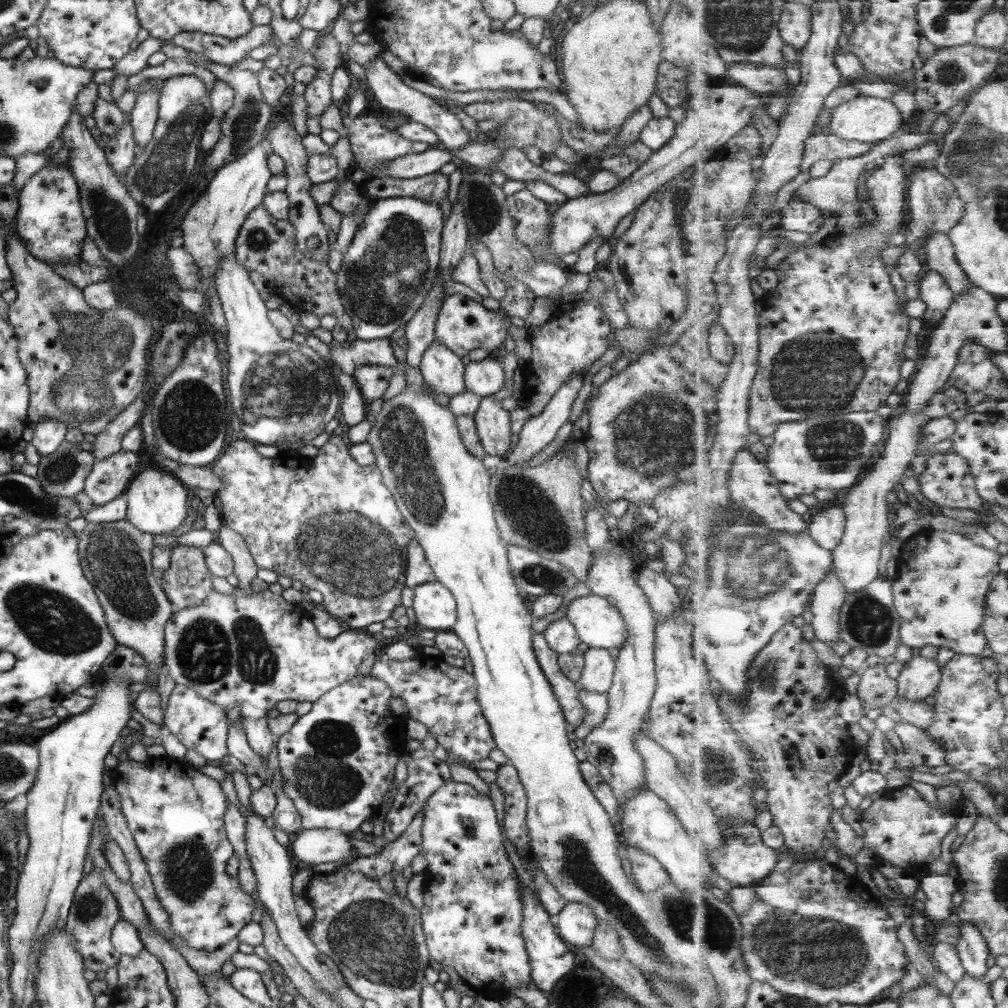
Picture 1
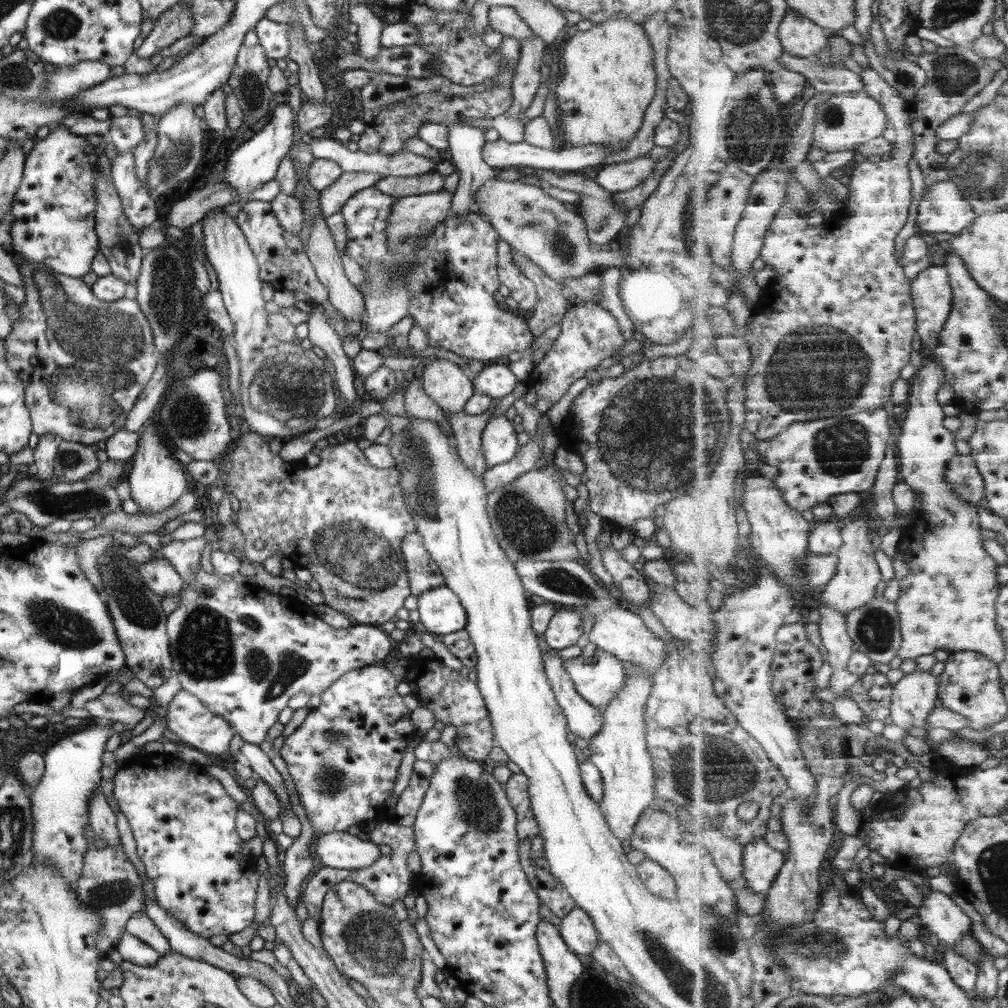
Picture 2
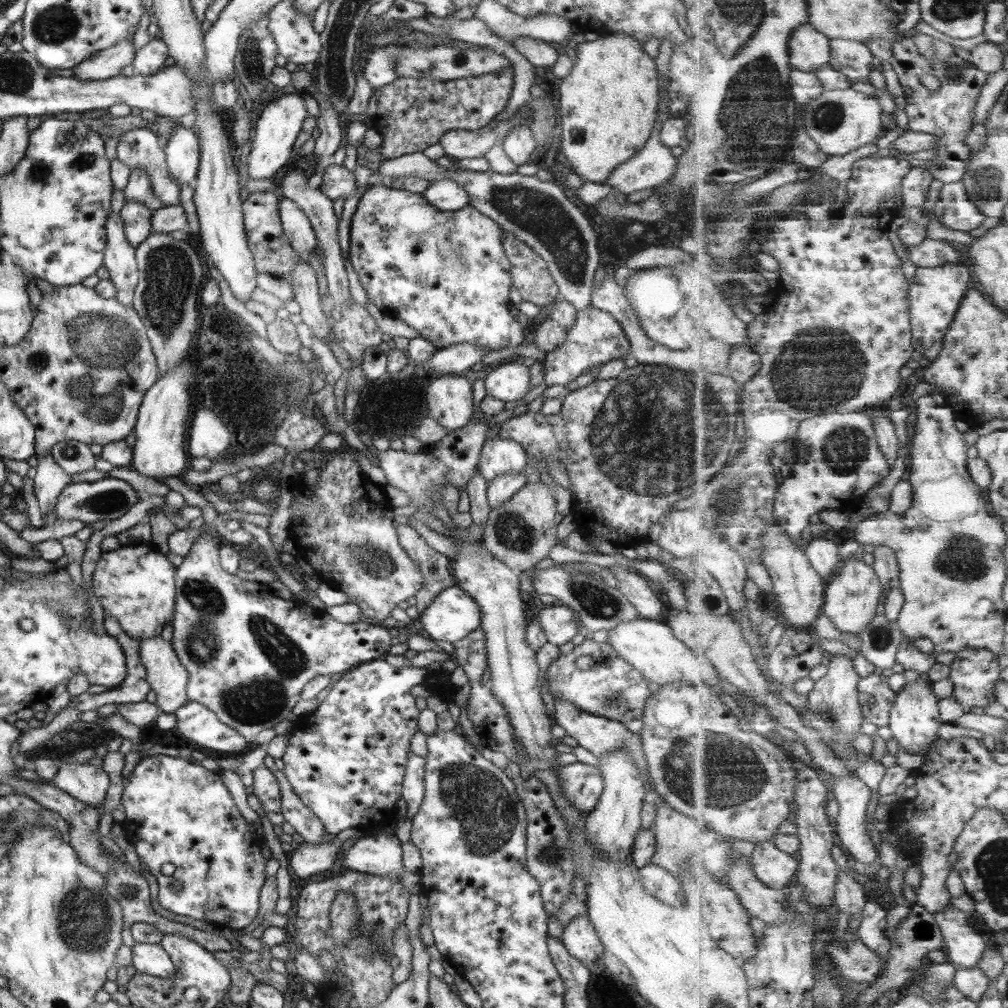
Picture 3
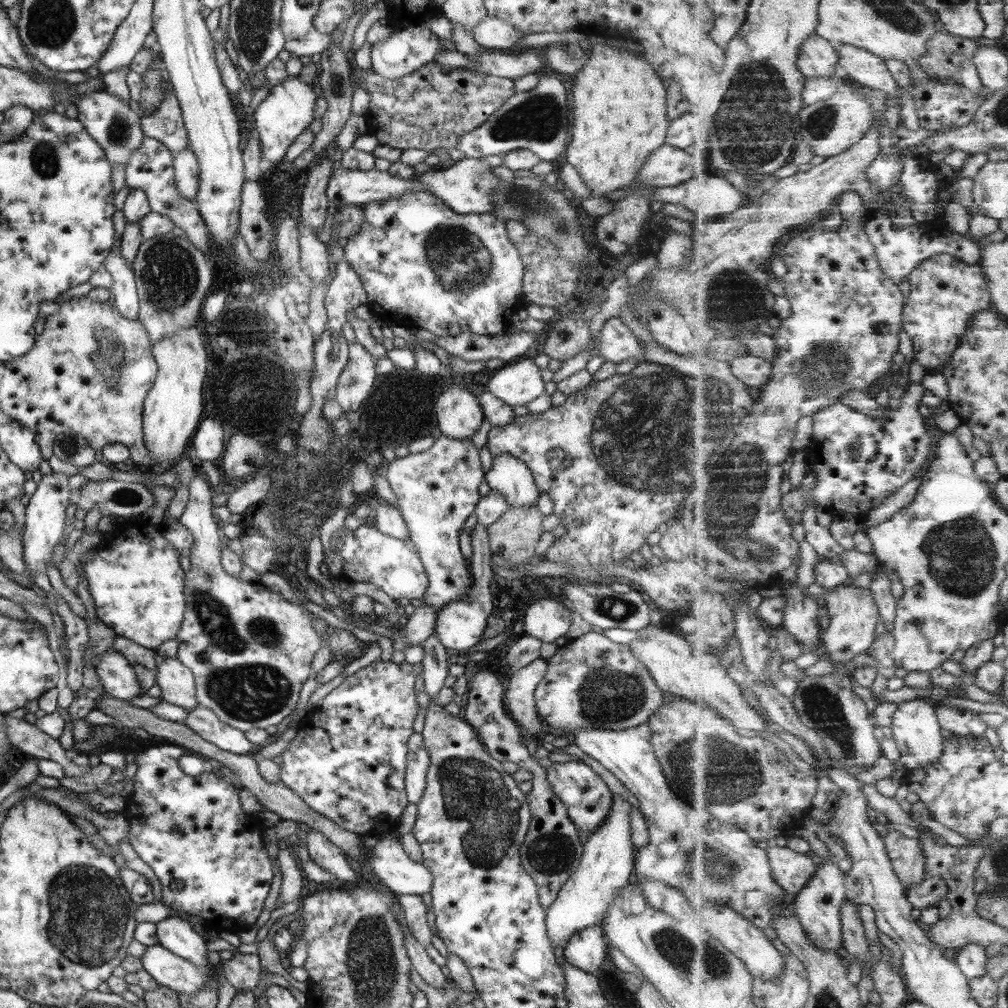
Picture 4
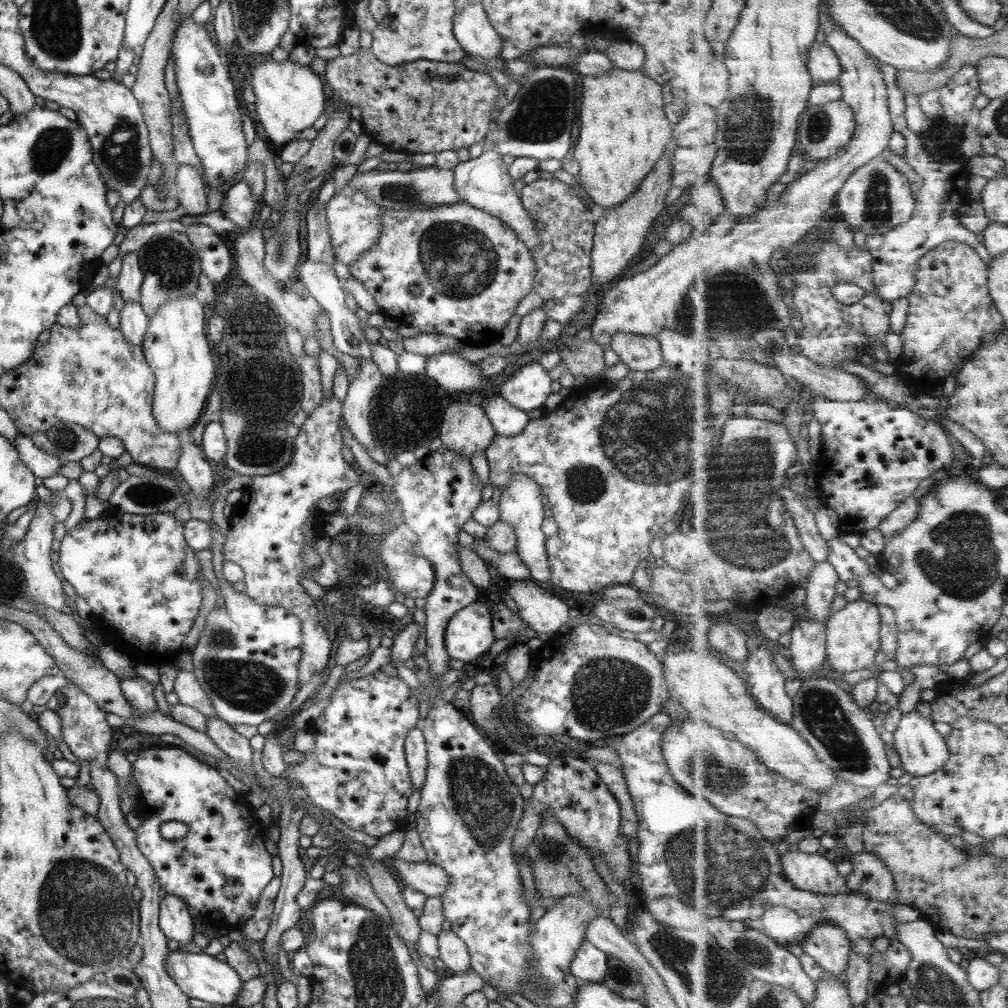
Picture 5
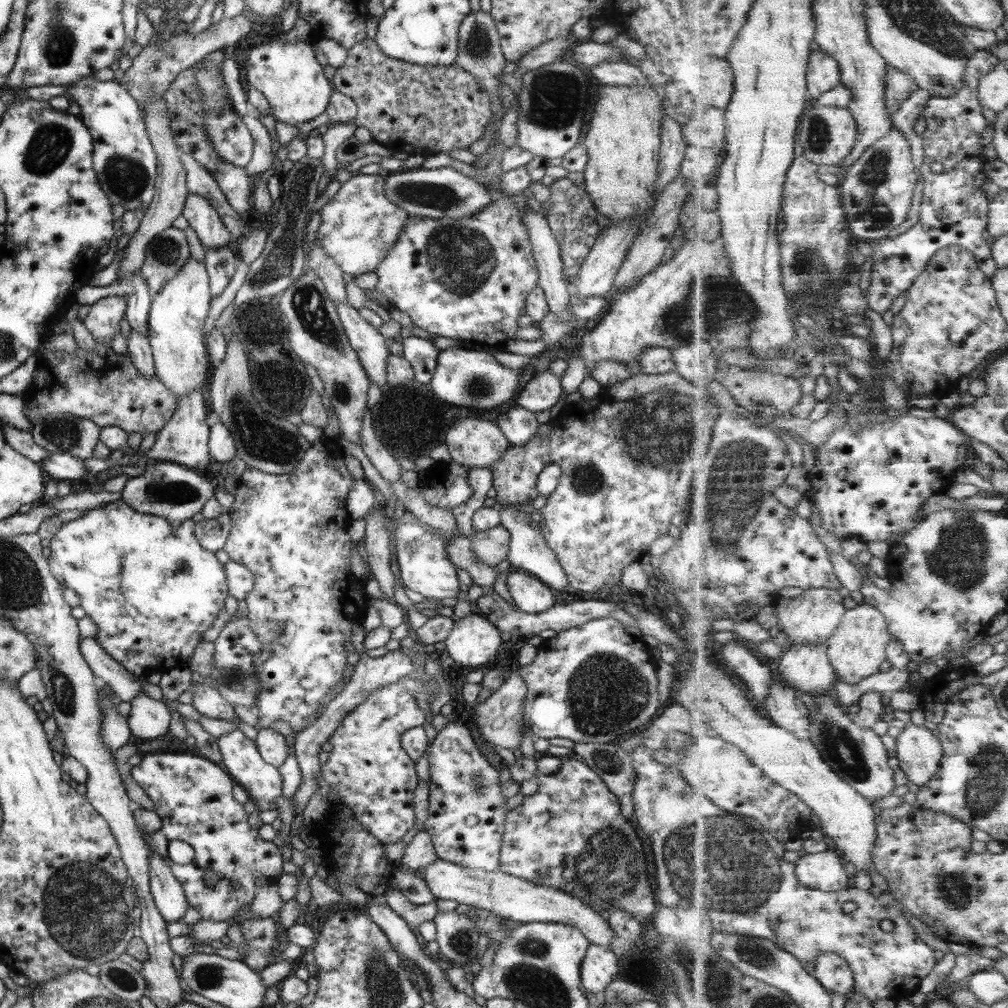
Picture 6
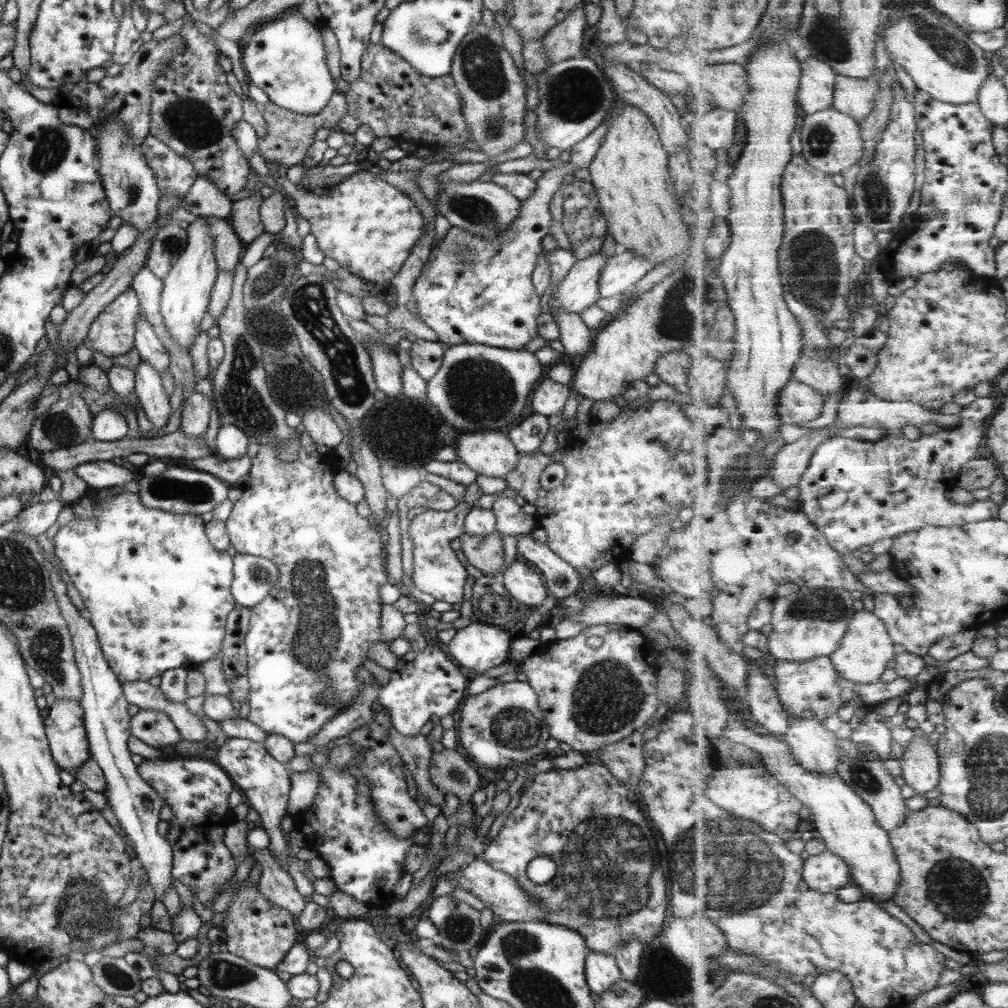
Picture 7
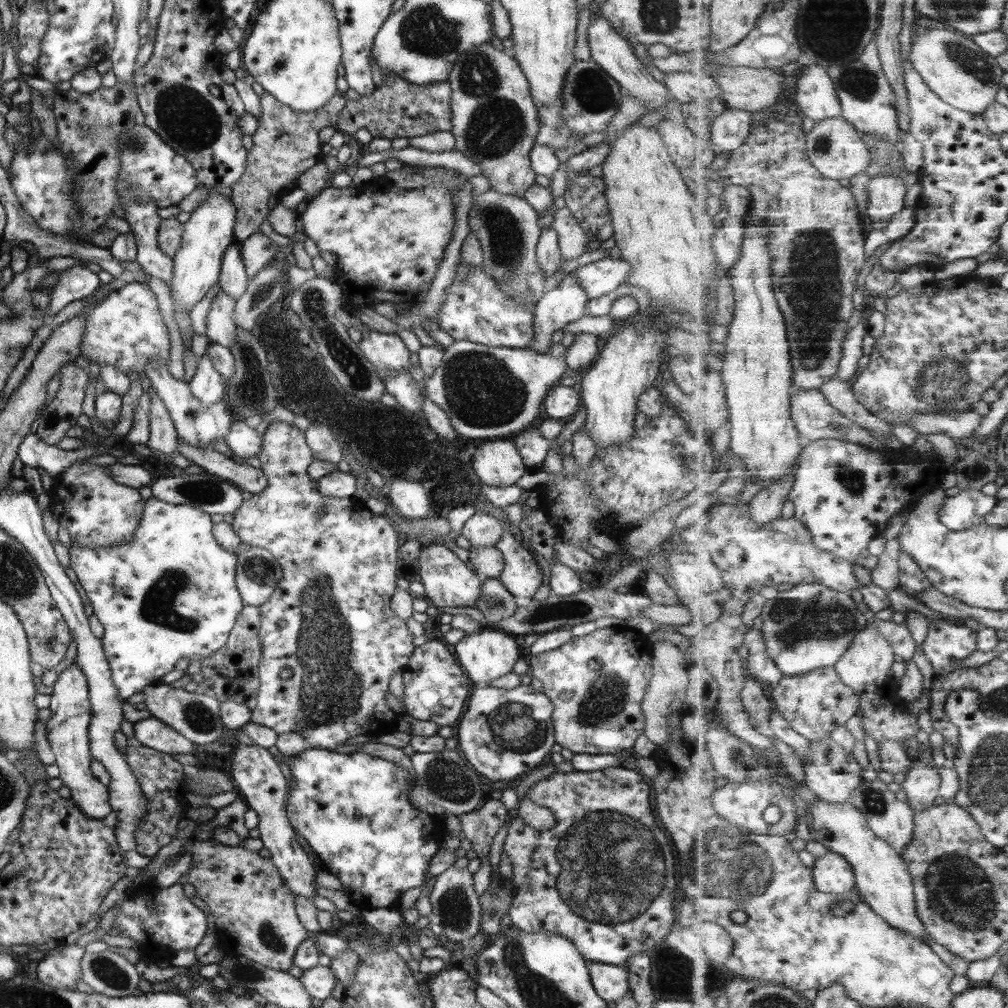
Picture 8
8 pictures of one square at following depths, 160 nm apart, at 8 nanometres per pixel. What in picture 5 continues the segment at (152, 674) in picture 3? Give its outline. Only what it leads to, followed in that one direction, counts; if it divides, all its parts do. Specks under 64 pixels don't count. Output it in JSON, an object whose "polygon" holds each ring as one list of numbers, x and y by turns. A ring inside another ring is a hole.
{"polygon":[[176,667,172,693,177,697,179,704,193,707,205,717,216,718,209,699,204,695,197,679,191,671]]}

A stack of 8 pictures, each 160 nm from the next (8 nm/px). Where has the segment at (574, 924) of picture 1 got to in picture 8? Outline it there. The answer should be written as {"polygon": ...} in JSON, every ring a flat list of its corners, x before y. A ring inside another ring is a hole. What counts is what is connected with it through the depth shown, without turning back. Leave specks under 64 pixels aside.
{"polygon":[[588,963,589,979,597,997,608,1003,614,1003,629,993,627,972,620,966]]}

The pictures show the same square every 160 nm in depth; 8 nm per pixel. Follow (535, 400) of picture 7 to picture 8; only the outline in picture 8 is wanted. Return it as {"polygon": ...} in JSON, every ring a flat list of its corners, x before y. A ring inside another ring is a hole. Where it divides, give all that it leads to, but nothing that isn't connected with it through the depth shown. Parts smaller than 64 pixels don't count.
{"polygon":[[555,384,551,387,542,400,543,412,548,418,566,421,582,407,578,392,569,386]]}

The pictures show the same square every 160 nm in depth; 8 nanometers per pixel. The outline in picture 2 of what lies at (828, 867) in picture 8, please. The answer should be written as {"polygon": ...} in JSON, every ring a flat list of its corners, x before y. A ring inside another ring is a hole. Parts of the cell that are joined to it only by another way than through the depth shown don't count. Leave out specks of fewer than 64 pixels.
{"polygon":[[764,838,755,839,744,846,743,874,755,893,766,894,774,885,784,867,784,851,773,848]]}

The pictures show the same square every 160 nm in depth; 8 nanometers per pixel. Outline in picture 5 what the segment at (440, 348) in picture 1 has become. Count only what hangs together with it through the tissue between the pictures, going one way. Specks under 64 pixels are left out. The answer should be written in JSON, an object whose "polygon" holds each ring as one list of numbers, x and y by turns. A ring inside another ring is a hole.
{"polygon":[[451,402,444,408,439,438,449,452,469,457,483,452,494,430,481,406,469,402]]}

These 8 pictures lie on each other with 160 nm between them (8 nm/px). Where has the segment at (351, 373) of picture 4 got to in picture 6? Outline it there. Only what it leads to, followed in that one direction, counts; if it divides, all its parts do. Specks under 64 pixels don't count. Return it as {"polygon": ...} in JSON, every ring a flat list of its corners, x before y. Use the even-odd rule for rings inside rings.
{"polygon":[[369,410,363,412,361,416,361,426,358,428,358,444,365,453,371,466,377,470,383,481,387,484,391,482,401,482,401,467,397,464,395,458,385,450,385,446,377,440,373,428,371,428,371,414]]}

